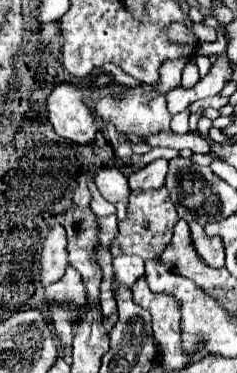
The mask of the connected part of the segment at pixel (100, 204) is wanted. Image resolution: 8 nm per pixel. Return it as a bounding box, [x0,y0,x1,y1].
[89,183,116,217]

